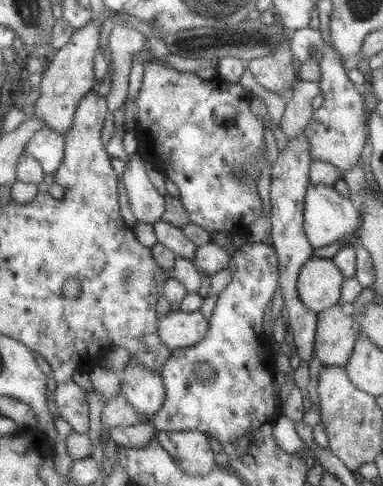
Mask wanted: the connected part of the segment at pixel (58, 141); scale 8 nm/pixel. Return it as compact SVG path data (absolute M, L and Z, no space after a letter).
M47 126L30 140L28 149L28 153L40 159L47 173L55 176L67 156L66 137Z

